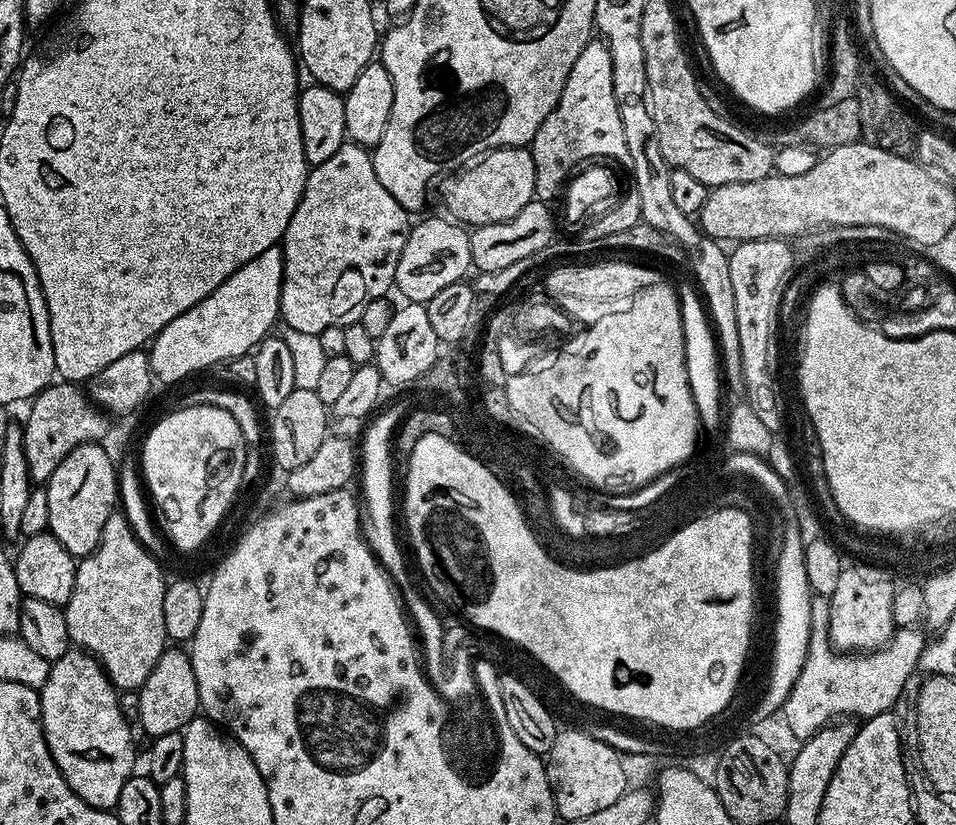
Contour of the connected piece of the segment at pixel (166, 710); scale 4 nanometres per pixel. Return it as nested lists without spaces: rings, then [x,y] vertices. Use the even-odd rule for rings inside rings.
[[[180,646],[165,647],[164,652],[154,662],[154,670],[146,678],[146,682],[138,690],[140,705],[138,706],[138,724],[144,727],[148,738],[162,734],[179,732],[192,720],[197,719],[201,711],[198,698],[198,682],[194,678],[194,666],[191,655]]]

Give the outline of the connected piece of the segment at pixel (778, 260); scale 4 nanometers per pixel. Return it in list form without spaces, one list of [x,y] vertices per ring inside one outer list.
[[[787,239],[745,240],[731,249],[728,257],[731,285],[734,286],[742,371],[745,375],[746,402],[757,412],[763,425],[779,433],[784,416],[776,409],[776,380],[772,377],[772,359],[776,356],[776,331],[782,325],[780,303],[788,280],[798,264],[798,256]]]

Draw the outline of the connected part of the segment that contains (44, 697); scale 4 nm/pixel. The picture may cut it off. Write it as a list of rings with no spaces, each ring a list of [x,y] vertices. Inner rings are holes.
[[[69,650],[62,658],[51,661],[52,669],[41,688],[40,705],[42,706],[42,730],[46,746],[70,790],[78,794],[90,806],[95,808],[115,809],[118,794],[122,786],[134,774],[136,764],[136,744],[132,741],[130,720],[123,716],[120,709],[118,689],[108,679],[104,668],[95,656],[83,650]]]

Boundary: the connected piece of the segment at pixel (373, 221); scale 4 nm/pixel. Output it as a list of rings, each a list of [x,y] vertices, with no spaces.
[[[345,142],[326,162],[315,165],[282,237],[284,277],[279,319],[289,328],[315,336],[335,324],[357,323],[365,306],[387,297],[388,288],[390,292],[393,287],[398,258],[402,258],[402,246],[406,246],[408,237],[408,216],[409,209],[394,202],[394,194],[378,182],[372,152],[360,144]]]

